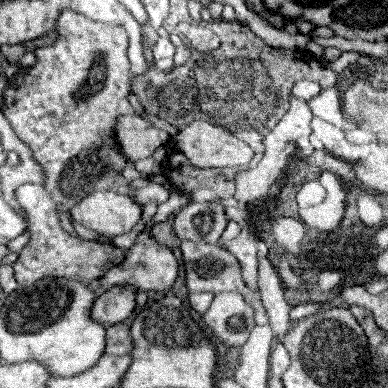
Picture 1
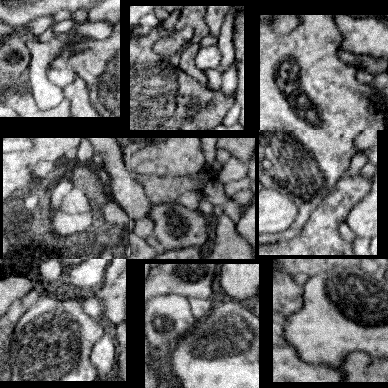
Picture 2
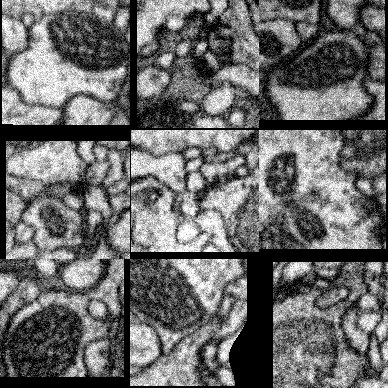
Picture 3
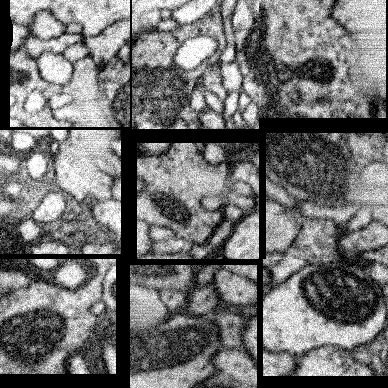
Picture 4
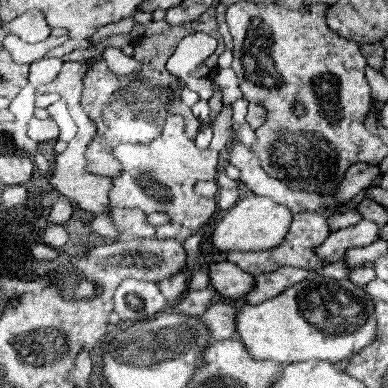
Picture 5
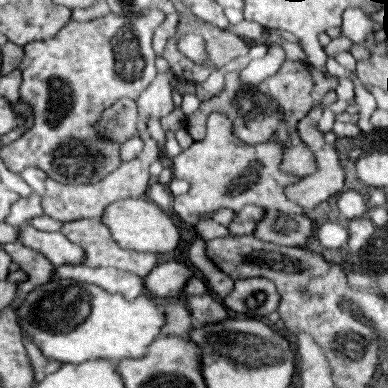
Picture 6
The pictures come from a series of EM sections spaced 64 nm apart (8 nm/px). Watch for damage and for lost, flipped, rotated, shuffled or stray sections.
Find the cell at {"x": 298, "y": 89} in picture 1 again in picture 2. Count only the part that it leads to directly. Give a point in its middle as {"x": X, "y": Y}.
{"x": 61, "y": 79}

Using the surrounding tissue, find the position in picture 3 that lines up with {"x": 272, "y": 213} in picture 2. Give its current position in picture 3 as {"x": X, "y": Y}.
{"x": 142, "y": 344}

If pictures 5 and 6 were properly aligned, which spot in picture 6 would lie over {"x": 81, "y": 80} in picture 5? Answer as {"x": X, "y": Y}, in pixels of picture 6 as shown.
{"x": 306, "y": 80}

